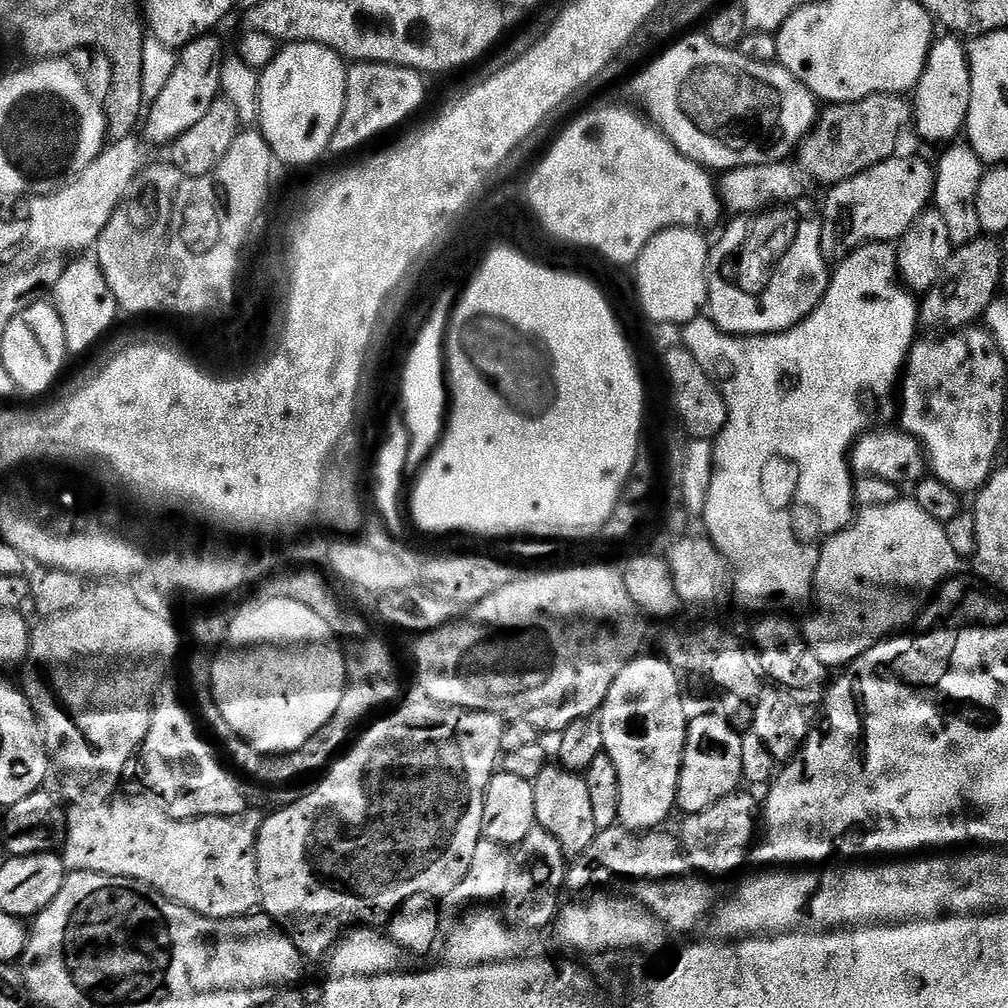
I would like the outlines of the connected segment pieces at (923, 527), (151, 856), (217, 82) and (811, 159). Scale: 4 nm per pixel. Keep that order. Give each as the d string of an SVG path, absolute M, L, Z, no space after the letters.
M901 498L886 506L874 506L873 508L863 509L848 527L843 528L838 534L834 534L820 548L820 557L816 563L816 583L814 585L816 613L805 624L802 624L803 638L810 646L810 650L814 650L814 658L818 658L818 662L829 670L840 670L851 664L853 660L856 660L857 657L868 650L870 646L876 644L879 640L893 635L897 630L903 629L900 628L903 624L909 623L908 625L911 625L917 619L921 609L929 603L933 593L959 573L956 571L959 570L960 564L962 564L962 558L958 554L954 554L954 550L950 547L944 525L937 522L934 518L930 518L930 514L926 514L926 510L922 510L922 506L918 506L915 499L908 498L907 500L907 498Z
M109 798L102 804L91 804L82 806L72 804L67 809L68 813L68 833L62 845L62 859L65 869L68 872L93 872L94 874L106 874L107 876L125 876L131 880L140 880L148 884L156 892L160 892L166 898L170 898L174 903L186 906L203 916L209 916L215 920L233 920L235 916L246 916L255 913L261 907L260 887L258 886L258 862L256 861L256 839L262 819L261 813L245 810L240 816L203 816L197 820L175 820L157 808L151 802L135 804L132 800L116 800Z
M216 34L200 36L179 49L174 74L170 74L162 94L158 94L158 98L147 105L146 115L142 120L142 136L149 145L170 146L182 134L186 134L190 126L195 126L210 111L210 106L214 106L216 100L221 99L225 57L224 44Z
M883 92L877 96L867 96L856 100L853 104L828 104L819 113L816 127L805 136L798 149L798 167L809 181L817 180L823 186L841 184L874 166L878 162L890 159L897 155L900 144L900 135L904 127L912 124L912 106L903 95Z

